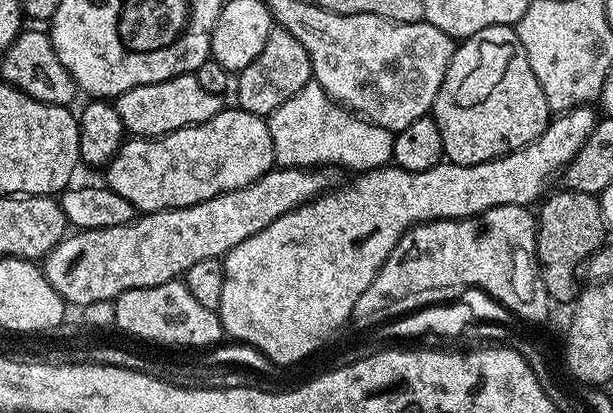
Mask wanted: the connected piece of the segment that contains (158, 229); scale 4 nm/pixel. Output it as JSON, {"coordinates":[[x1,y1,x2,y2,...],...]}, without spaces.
{"coordinates":[[277,167,243,189,216,195,195,205,166,211,151,211,135,218,132,223,115,225,113,228,78,230,76,233,66,234,61,243,55,245,55,249,45,256,45,276,47,281,51,281,54,289,64,297,66,304,78,303,78,308,81,309,95,301,116,301,120,295,131,289,147,289,155,285,172,283,180,280,185,271,191,269,191,265,208,259,221,259,231,249,235,249,235,245,247,241,247,237,255,237,259,229,267,229,267,225,283,217,283,213,302,207,304,203,312,203,317,196,336,188,339,183,337,175,338,172,333,169]]}

